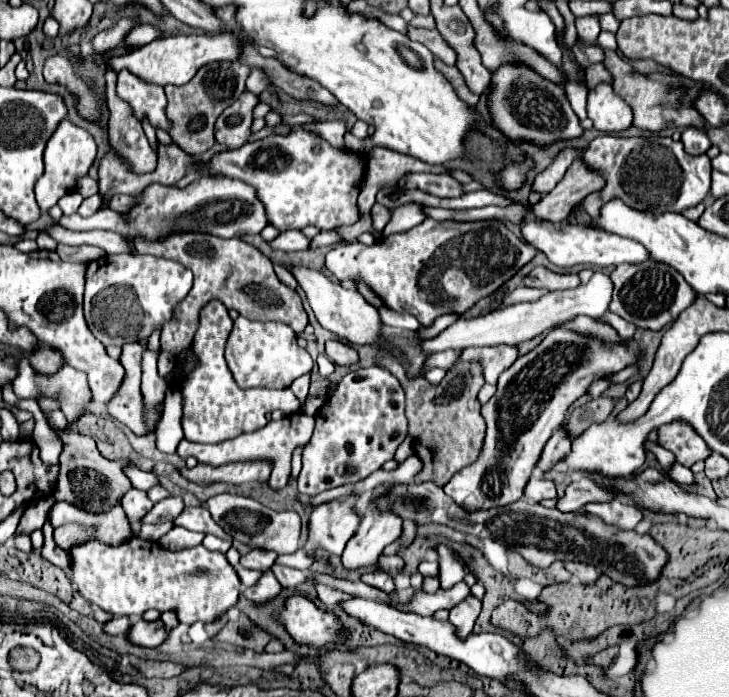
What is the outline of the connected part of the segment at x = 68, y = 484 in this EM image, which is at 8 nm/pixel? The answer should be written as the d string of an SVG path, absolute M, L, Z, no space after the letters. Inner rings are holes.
M56 432L64 442L64 450L60 454L60 478L52 494L54 500L74 504L90 514L104 514L114 508L132 488L128 476L124 474L124 468L132 466L132 460L108 460L98 452L94 438L82 436L80 432Z

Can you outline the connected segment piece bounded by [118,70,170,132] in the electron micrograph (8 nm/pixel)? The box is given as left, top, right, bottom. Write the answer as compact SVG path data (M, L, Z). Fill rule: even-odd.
M122 70L118 74L118 96L128 100L134 116L138 116L140 122L148 118L152 128L162 128L164 132L170 130L170 120L166 116L168 100L162 86L144 84L128 70Z

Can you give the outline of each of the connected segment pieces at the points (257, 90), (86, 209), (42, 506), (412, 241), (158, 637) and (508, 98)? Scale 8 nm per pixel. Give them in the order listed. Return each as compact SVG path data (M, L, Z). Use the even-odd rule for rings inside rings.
M252 68L246 80L246 89L256 95L260 95L268 86L270 80L262 68Z
M94 194L94 196L86 198L86 200L80 204L78 214L80 214L80 216L92 216L92 214L98 210L98 206L100 206L100 198L98 198L98 194Z
M46 496L42 500L34 500L34 504L30 504L24 510L24 514L20 518L20 524L18 524L16 532L14 532L14 536L18 536L18 534L32 534L34 530L40 530L44 526L44 522L46 522L46 510L52 504L54 504L52 496Z
M426 218L418 226L388 236L372 246L360 242L346 242L338 244L326 254L326 268L339 281L344 278L360 278L364 280L388 306L396 312L408 312L420 320L422 326L430 326L436 316L458 312L464 314L470 306L474 306L480 298L498 290L506 280L510 280L528 260L532 260L536 250L524 244L514 232L506 228L504 222L436 222ZM460 260L468 260L468 272L460 268Z
M140 620L140 622L130 626L130 630L128 630L128 642L136 644L136 646L156 648L156 646L160 646L166 640L166 634L168 632L164 630L162 620L156 620L156 622Z
M500 66L492 74L494 92L488 98L488 110L496 126L510 138L532 140L534 144L550 144L556 140L578 138L582 126L578 116L572 112L564 90L558 84L544 80L526 66Z

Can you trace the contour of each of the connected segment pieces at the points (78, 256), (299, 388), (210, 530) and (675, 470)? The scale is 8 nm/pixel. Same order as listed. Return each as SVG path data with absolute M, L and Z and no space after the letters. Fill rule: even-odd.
M58 244L56 248L58 256L66 262L92 262L100 256L106 256L106 252L98 246L66 246L66 244Z
M302 374L300 378L296 378L294 382L292 382L292 390L294 390L294 394L298 396L298 400L300 402L304 402L304 398L308 396L308 386L310 386L310 374Z
M196 506L196 508L184 508L184 512L174 520L176 526L194 530L194 532L202 532L202 534L214 534L222 540L232 540L230 536L226 536L226 532L214 524L210 512L204 506Z
M674 462L674 464L672 464L668 470L664 470L664 472L666 472L666 476L672 476L672 480L678 482L678 484L692 484L692 482L694 482L690 468L684 468L680 462Z

